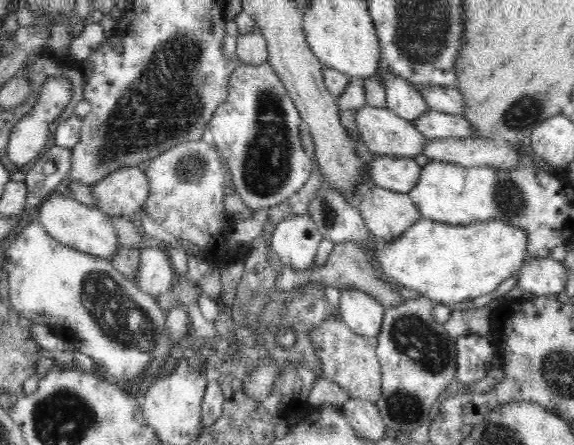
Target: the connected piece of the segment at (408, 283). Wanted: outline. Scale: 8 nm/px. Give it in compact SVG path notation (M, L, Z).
M422 217L397 240L378 241L377 248L369 256L379 272L399 283L401 287L449 305L489 294L503 281L513 277L528 259L527 236L525 229L501 220L463 225L443 224Z

